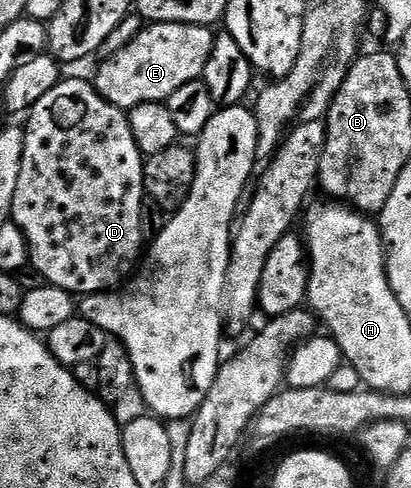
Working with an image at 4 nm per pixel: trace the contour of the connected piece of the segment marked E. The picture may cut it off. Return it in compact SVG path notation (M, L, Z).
M150 23L129 45L123 47L113 57L96 65L96 90L104 100L122 110L128 110L140 104L167 102L171 98L171 94L175 94L175 90L179 90L179 86L187 86L187 82L195 82L204 77L207 58L211 58L214 35L214 29L207 24Z

